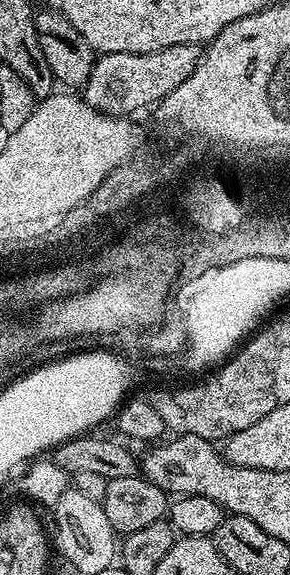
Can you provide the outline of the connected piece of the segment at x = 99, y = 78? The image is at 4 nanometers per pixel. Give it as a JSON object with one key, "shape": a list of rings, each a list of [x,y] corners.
{"shape":[[[196,43],[171,45],[152,53],[105,53],[98,56],[89,81],[83,88],[83,98],[91,107],[107,115],[127,117],[152,103],[160,102],[193,73],[199,63],[202,48]]]}

